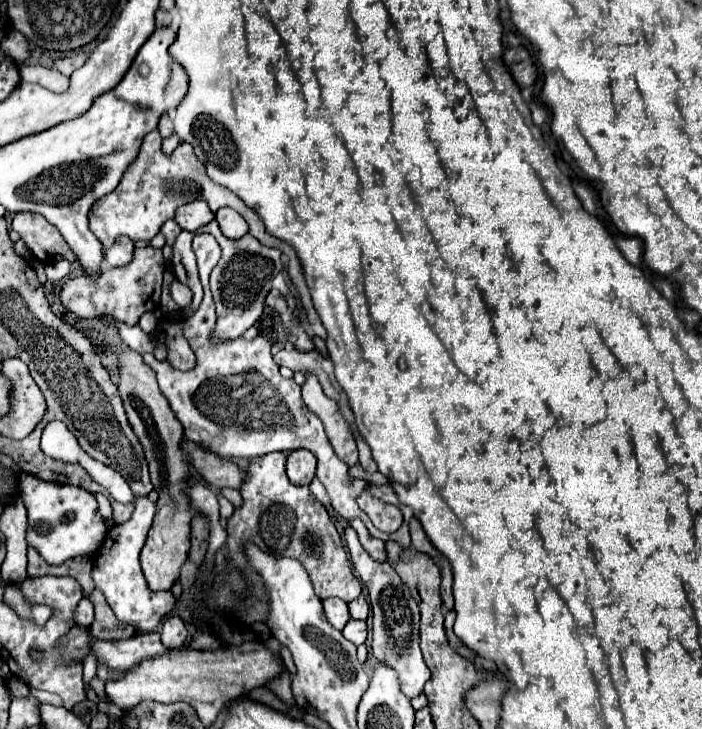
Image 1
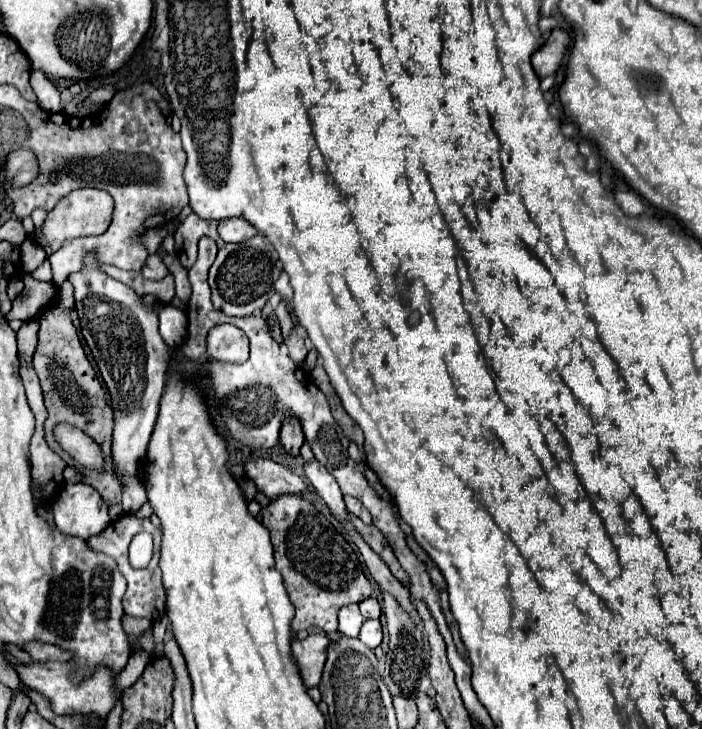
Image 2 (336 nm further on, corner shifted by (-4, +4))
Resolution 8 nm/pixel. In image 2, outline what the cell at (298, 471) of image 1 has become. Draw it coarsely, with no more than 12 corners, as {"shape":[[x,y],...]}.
{"shape":[[296,416],[282,420],[280,444],[292,456],[304,444],[302,424]]}

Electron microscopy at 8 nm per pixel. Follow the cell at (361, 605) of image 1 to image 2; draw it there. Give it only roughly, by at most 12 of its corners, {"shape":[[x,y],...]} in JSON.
{"shape":[[372,596],[360,602],[364,618],[380,618],[380,602]]}

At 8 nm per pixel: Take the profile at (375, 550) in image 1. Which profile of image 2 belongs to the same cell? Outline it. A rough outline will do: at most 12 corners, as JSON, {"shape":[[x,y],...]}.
{"shape":[[346,498],[346,508],[364,524],[372,524],[370,512],[366,512],[356,498]]}

